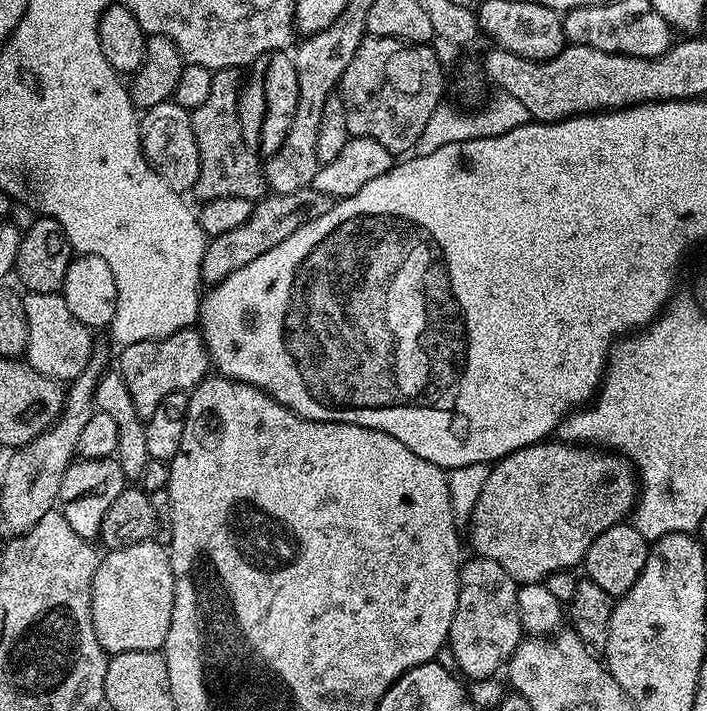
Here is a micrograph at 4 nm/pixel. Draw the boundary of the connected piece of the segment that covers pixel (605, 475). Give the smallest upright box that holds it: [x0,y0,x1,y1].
[466,442,638,586]

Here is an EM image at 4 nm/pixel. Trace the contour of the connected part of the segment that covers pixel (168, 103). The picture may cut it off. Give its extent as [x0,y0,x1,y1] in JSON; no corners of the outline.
[139,100,201,194]

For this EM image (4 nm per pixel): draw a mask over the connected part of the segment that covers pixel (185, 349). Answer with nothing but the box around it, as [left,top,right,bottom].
[118,327,210,421]

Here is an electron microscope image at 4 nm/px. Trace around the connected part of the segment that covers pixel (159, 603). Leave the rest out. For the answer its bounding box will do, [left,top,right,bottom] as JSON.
[92,539,174,653]

